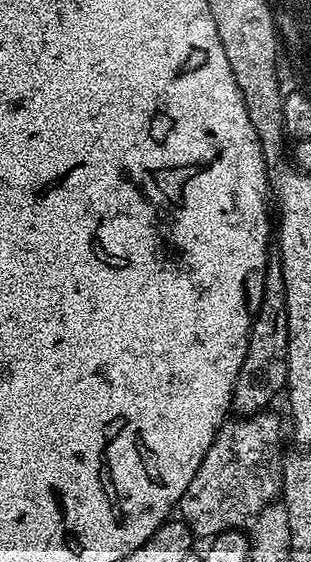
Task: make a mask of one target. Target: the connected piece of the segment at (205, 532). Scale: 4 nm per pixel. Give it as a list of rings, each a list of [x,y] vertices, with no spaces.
[[[273,411],[236,415],[216,432],[210,451],[202,459],[190,487],[182,495],[179,516],[197,538],[243,530],[280,493],[280,417]]]

